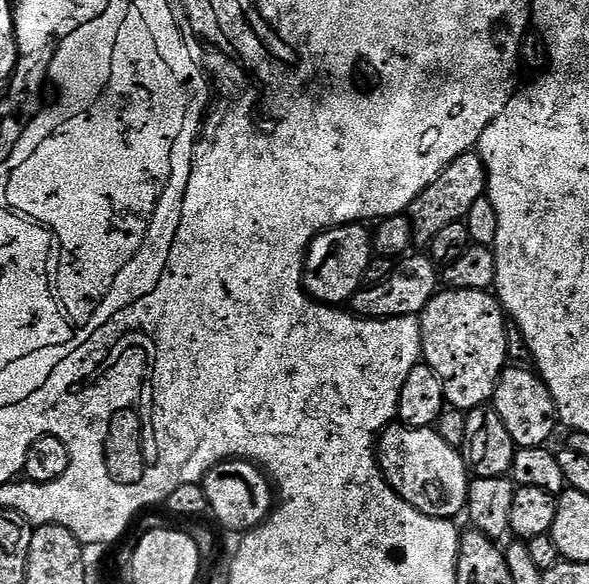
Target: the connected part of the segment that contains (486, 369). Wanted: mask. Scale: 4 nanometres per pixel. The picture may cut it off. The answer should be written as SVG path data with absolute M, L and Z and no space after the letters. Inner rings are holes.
M445 288L433 297L431 304L427 304L425 311L419 315L419 321L423 362L439 376L445 389L446 403L452 409L462 412L492 403L493 394L496 393L501 377L507 369L507 363L510 361L509 326L500 301L492 293L483 290Z

